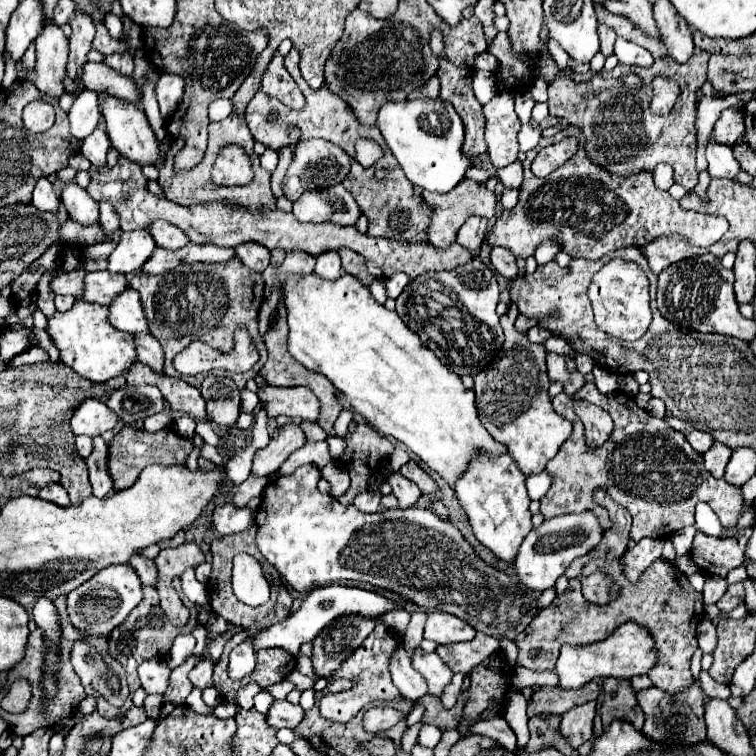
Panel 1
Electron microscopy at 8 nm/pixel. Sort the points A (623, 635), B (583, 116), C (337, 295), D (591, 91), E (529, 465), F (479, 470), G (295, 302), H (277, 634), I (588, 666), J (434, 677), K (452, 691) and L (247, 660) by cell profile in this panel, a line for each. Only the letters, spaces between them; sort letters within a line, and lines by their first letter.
A I
B D
C G
E
F
H
J
K
L

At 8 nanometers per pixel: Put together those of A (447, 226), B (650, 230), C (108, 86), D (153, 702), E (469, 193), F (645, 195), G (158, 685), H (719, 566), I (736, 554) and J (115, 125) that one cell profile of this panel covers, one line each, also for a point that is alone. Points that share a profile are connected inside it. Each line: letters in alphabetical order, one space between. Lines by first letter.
A E
B F
C
D
G
H I
J

